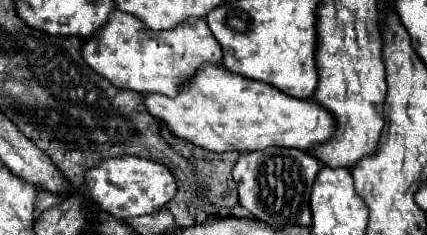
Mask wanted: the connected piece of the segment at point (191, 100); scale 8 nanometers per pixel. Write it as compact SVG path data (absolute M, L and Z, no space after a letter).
M204 64L192 84L188 84L188 88L176 98L148 94L146 108L152 116L166 122L174 136L194 142L210 152L252 152L268 146L312 150L314 146L332 140L336 132L334 116L318 102L286 96L266 82L250 80L226 70L224 66L212 64Z

